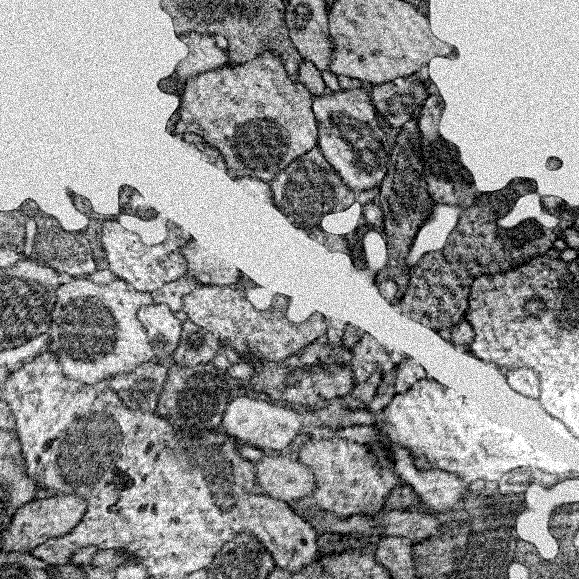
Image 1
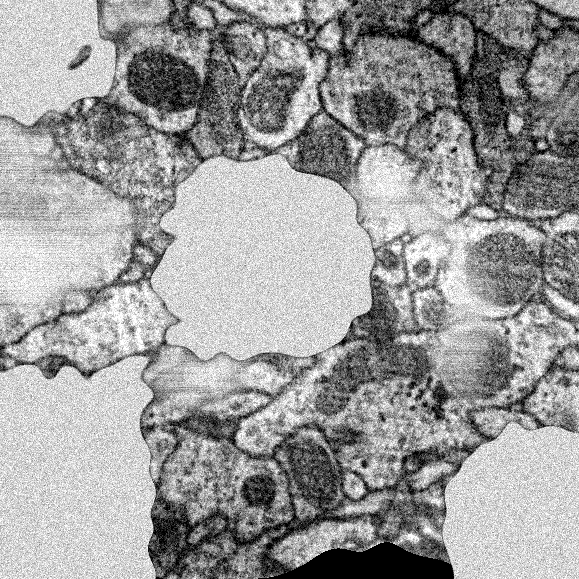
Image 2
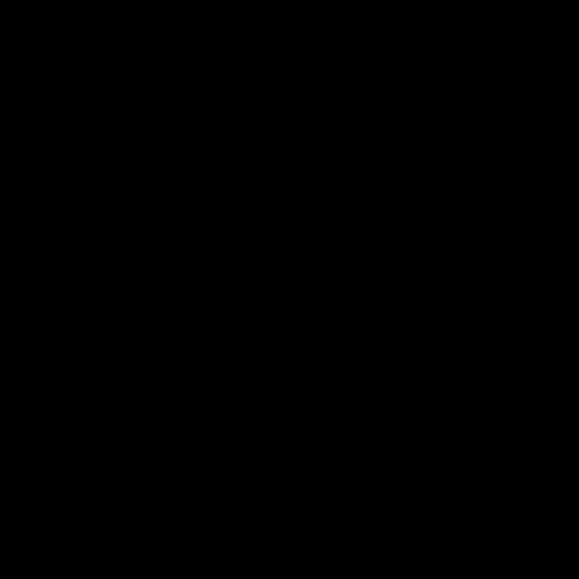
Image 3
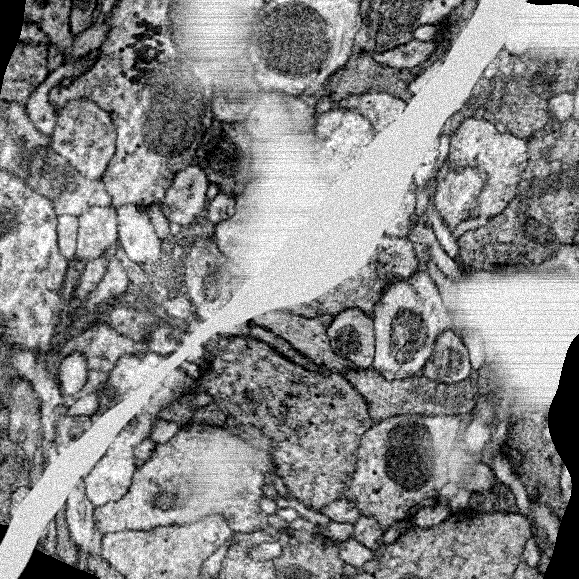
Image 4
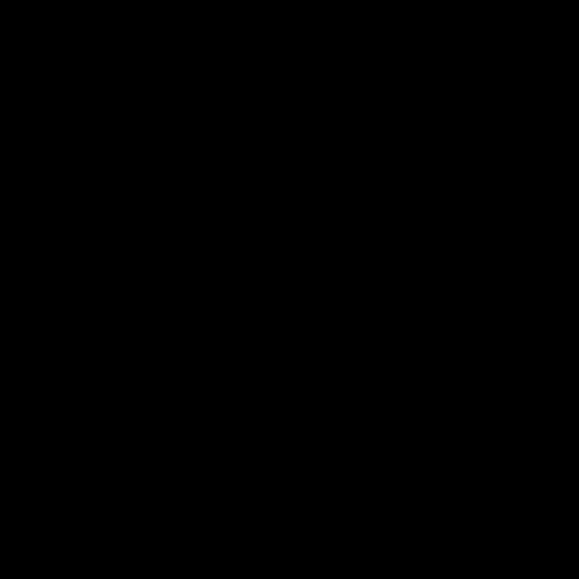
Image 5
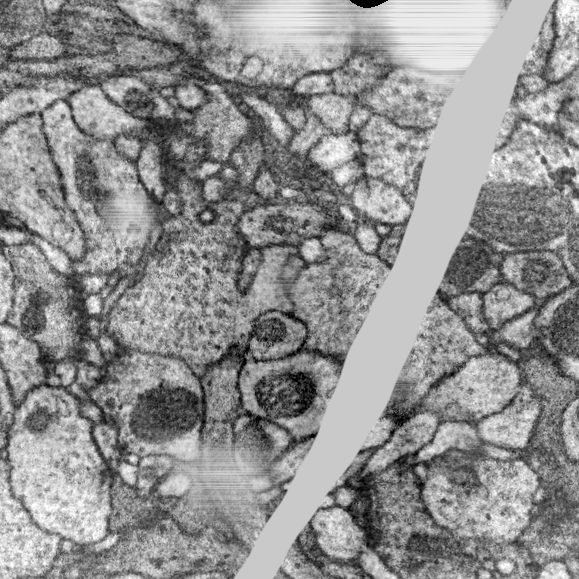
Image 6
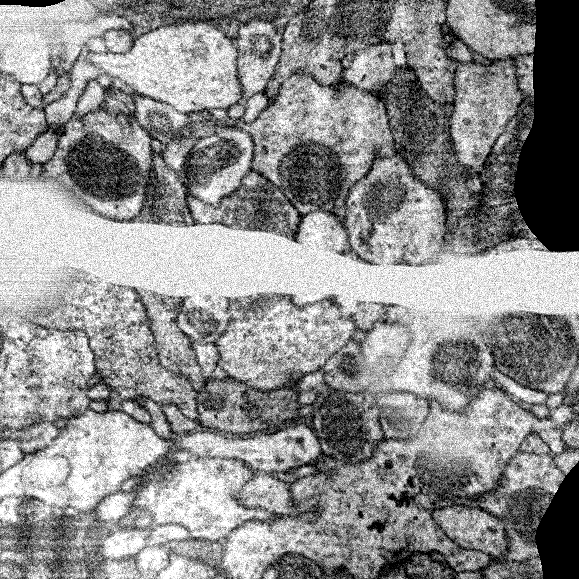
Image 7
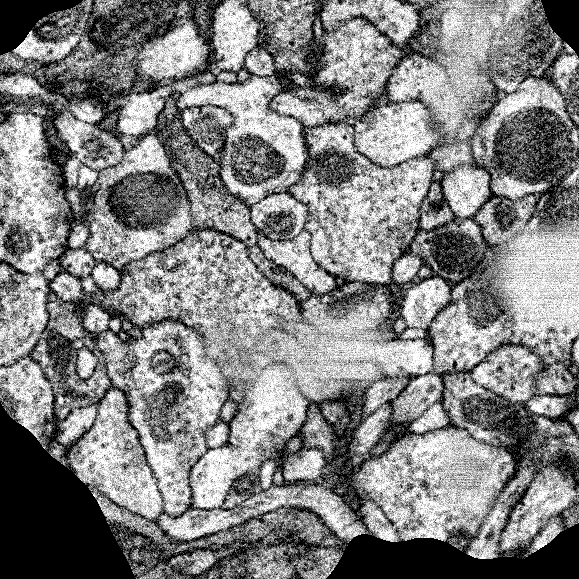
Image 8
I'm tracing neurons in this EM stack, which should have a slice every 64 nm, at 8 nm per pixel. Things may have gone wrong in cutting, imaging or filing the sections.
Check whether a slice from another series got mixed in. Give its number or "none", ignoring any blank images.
none

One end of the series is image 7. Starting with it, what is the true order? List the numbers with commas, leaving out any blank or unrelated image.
7, 1, 2, 8, 4, 6

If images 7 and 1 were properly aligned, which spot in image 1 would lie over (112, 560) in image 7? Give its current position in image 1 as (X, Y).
(433, 542)

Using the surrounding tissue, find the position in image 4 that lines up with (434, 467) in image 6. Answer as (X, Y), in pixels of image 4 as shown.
(452, 217)

